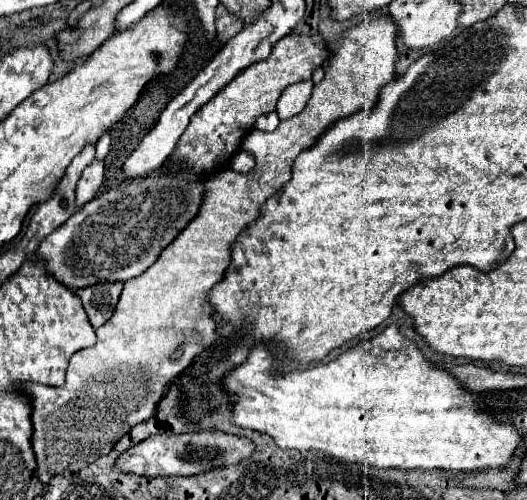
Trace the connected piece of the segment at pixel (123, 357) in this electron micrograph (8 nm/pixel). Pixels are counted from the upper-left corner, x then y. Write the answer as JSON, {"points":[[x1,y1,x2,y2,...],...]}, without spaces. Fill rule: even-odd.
{"points":[[388,17,360,23,350,31,346,31,346,35,340,41,330,43,330,53,332,57,328,59,326,75,312,89,312,97,302,113,298,113,292,119,280,121,278,129,270,133,252,129,242,139,242,149,256,157,254,169,250,169,248,173,222,171,220,177,208,179,206,181,208,191,202,203,202,213,194,217,194,221,180,233,174,245,168,245,162,251,162,257,154,263,154,267,142,273,142,277,134,277,134,281,124,283,112,319,106,325,98,327,98,343,90,349,74,353,69,360,64,385,48,387,38,383,24,383,24,391,32,397,32,409,34,409,32,447,38,461,38,475,44,483,48,483,50,477,54,475,78,473,86,465,94,463,102,453,112,451,112,447,120,441,120,437,124,437,134,425,152,419,172,379,184,373,184,369,188,369,204,349,208,349,218,341,218,325,212,319,214,309,210,309,208,295,212,287,220,283,226,275,226,269,232,261,232,243,252,221,258,219,262,203,274,193,278,193,290,181,292,163,302,151,310,149,318,141,318,137,324,135,342,117,350,117,354,113,370,111,376,107,380,87,384,87,396,77,394,71,398,61,396,25],[180,347,186,355,182,355,178,361,170,361,174,351]]}

